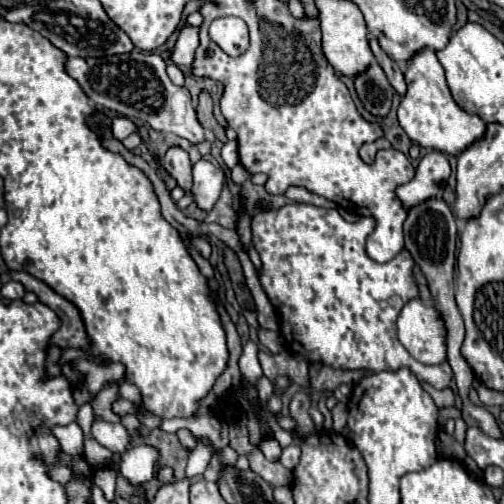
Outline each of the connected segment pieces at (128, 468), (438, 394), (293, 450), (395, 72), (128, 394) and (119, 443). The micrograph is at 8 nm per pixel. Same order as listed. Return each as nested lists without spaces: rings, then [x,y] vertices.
[[[135,446],[127,450],[119,462],[119,472],[129,480],[129,484],[145,484],[155,476],[157,470],[157,450],[151,446]]]
[[[423,382],[423,390],[427,390],[427,394],[431,394],[433,402],[437,404],[437,408],[445,408],[445,406],[451,406],[453,400],[455,400],[455,394],[449,390],[449,388],[443,388],[443,390],[435,390],[433,386],[427,386],[427,382]]]
[[[291,444],[289,448],[285,448],[283,450],[283,454],[281,454],[281,464],[291,472],[295,466],[297,466],[297,462],[299,462],[299,454],[301,454],[301,450],[299,450],[299,444]]]
[[[371,40],[371,50],[373,50],[379,66],[383,68],[389,84],[395,88],[395,92],[397,92],[399,96],[403,96],[403,94],[407,92],[407,86],[405,86],[405,78],[403,78],[403,72],[401,72],[401,68],[399,68],[399,64],[393,62],[393,60],[381,50],[381,46],[379,46],[377,40]]]
[[[124,381],[120,384],[119,388],[120,398],[131,401],[132,403],[140,406],[141,394],[139,389],[130,382]]]
[[[93,422],[91,426],[91,432],[93,432],[93,438],[109,448],[111,452],[125,452],[127,450],[127,444],[129,444],[129,434],[127,430],[117,422],[117,424],[109,424],[109,422]]]

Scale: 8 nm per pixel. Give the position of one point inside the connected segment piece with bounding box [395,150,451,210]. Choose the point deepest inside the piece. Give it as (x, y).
(433, 170)

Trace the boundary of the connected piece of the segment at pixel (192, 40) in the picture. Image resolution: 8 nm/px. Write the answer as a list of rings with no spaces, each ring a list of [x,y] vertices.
[[[183,26],[179,30],[175,46],[171,48],[169,60],[173,64],[177,64],[179,68],[187,68],[193,62],[197,46],[199,46],[199,28],[197,26]]]

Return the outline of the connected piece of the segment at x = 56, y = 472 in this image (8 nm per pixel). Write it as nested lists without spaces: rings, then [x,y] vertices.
[[[51,466],[51,478],[55,478],[55,482],[59,484],[67,484],[69,480],[73,480],[73,472],[67,466]]]

